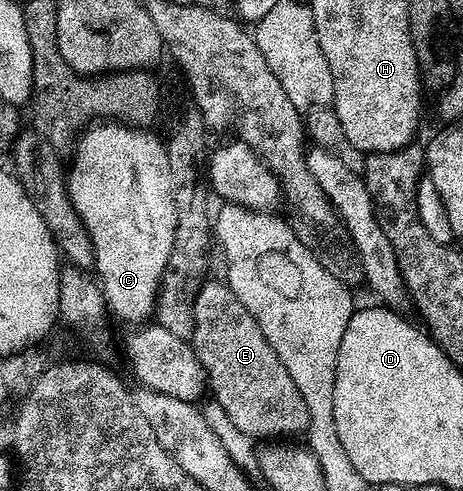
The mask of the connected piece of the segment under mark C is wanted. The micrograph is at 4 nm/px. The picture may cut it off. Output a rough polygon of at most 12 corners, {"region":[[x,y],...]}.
{"region":[[93,123],[66,169],[107,312],[155,314],[174,247],[164,141]]}

